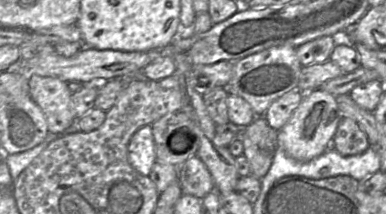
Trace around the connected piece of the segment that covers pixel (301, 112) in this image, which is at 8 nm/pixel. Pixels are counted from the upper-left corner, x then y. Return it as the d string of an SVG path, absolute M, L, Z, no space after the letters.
M319 89L306 93L290 119L278 131L278 146L297 161L310 161L332 147L340 119L341 112L333 95Z

